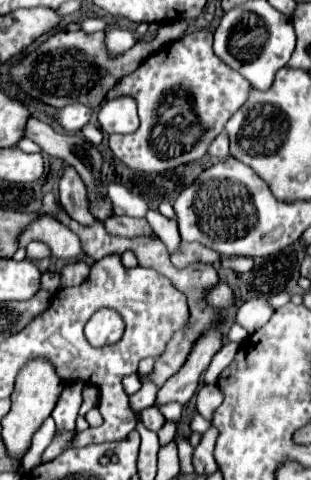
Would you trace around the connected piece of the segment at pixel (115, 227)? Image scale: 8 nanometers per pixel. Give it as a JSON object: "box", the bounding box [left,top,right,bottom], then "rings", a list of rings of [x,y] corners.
{"box":[104,215,152,237],"rings":[[[112,215],[108,221],[104,221],[104,227],[108,233],[118,235],[118,237],[140,237],[140,235],[152,235],[152,229],[144,217],[140,219],[130,219],[130,217],[118,217]]]}

